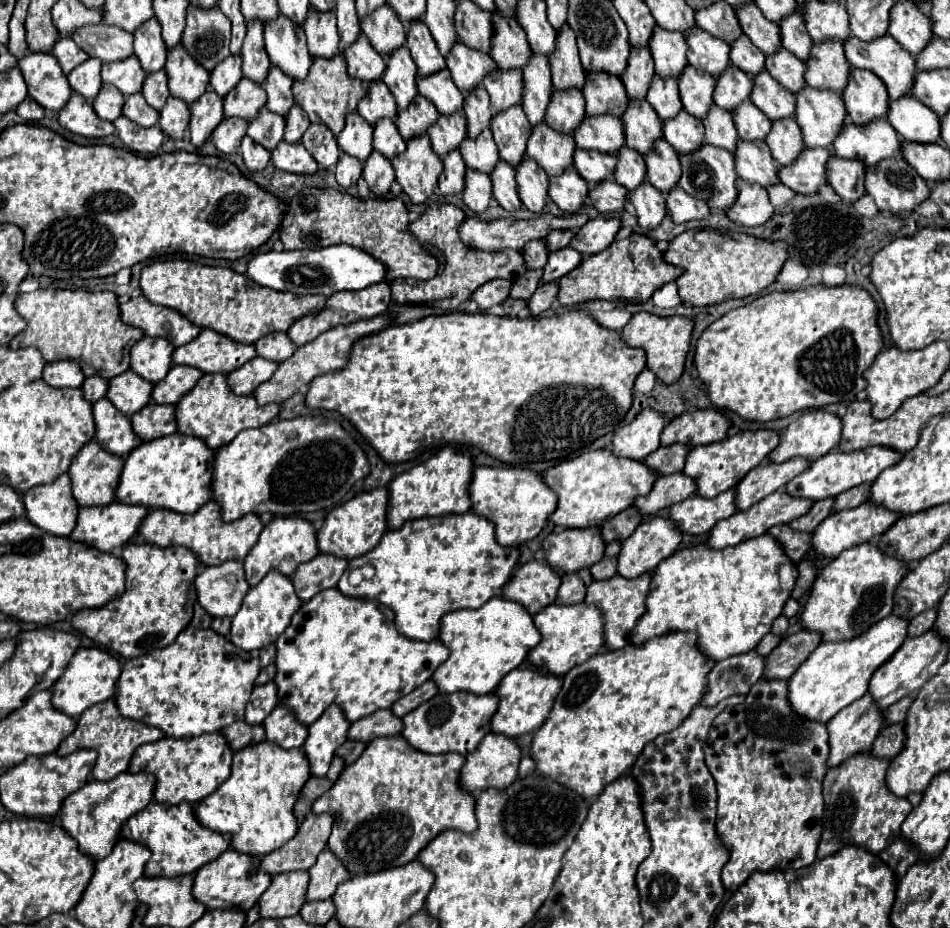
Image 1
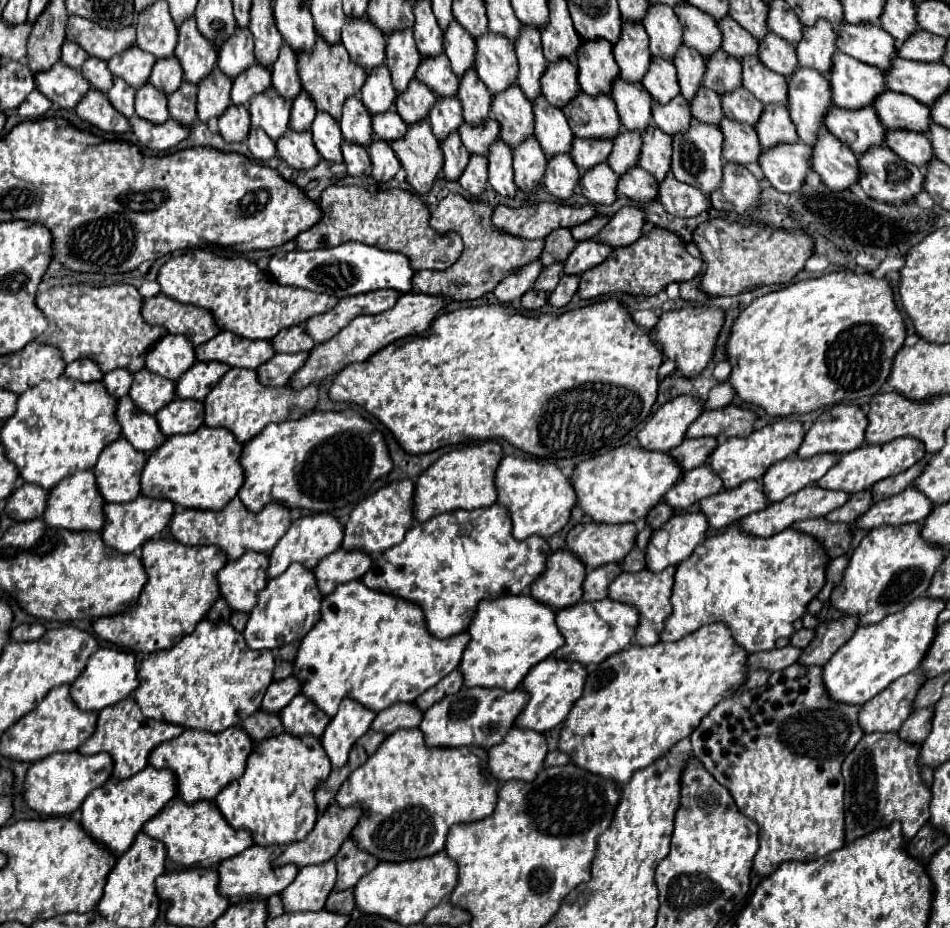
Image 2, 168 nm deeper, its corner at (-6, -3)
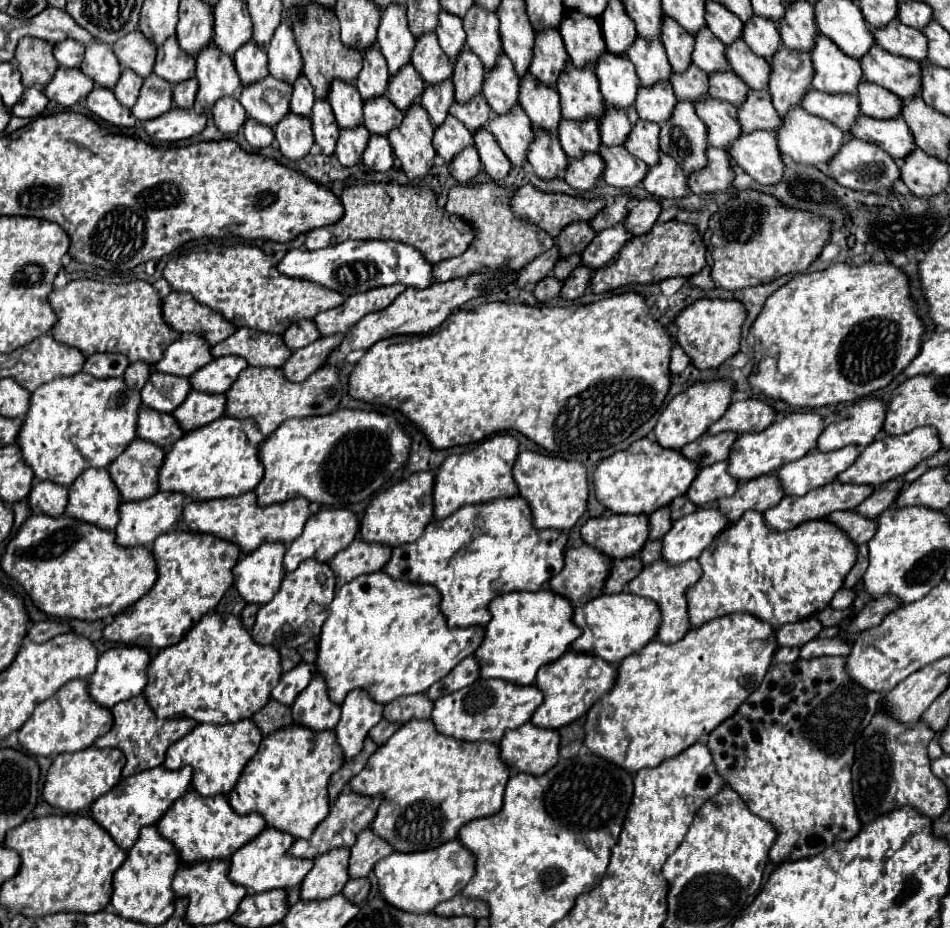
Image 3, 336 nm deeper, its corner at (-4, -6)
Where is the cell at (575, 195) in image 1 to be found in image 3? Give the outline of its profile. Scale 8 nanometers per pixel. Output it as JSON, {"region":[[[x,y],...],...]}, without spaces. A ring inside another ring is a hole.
{"region":[[[534,129],[534,139],[528,145],[528,163],[542,179],[558,177],[568,165],[558,135],[544,135],[544,131]]]}

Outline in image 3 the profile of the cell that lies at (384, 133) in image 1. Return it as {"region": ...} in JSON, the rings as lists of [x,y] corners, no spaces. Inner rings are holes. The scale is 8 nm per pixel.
{"region":[[[372,99],[372,103],[364,103],[364,127],[374,135],[386,135],[390,129],[398,127],[404,113],[390,99]]]}

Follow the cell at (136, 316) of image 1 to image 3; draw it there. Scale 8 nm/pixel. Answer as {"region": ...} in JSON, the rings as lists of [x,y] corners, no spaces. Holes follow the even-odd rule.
{"region":[[[172,291],[162,301],[164,321],[180,331],[180,333],[198,333],[210,345],[220,343],[236,331],[236,325],[230,325],[218,311],[210,311],[210,307],[200,305],[192,295]]]}

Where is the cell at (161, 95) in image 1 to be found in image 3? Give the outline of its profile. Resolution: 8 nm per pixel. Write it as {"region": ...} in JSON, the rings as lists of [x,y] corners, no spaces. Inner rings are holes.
{"region":[[[172,35],[172,39],[164,43],[164,47],[158,47],[154,73],[166,79],[168,83],[176,85],[194,75],[194,65],[196,65],[196,59],[192,59],[192,55],[184,55],[180,51],[180,45],[176,43],[176,35]]]}

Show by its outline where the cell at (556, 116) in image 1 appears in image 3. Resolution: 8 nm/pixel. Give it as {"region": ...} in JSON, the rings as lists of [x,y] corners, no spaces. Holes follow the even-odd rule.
{"region":[[[536,31],[530,73],[538,81],[554,87],[566,61],[568,61],[568,53],[564,49],[564,41],[562,41],[560,33],[544,31],[544,35],[540,35],[540,31]]]}

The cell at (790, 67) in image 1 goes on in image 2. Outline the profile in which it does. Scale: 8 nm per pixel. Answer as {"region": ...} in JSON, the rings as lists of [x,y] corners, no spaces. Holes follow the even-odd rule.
{"region":[[[770,32],[764,40],[760,40],[760,52],[758,58],[774,72],[790,78],[798,70],[798,58],[796,58],[796,48]]]}

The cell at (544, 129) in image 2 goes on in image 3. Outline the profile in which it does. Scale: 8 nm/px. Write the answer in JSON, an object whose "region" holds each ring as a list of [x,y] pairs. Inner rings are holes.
{"region":[[[526,71],[524,79],[520,79],[518,103],[524,107],[534,127],[546,131],[558,129],[562,115],[560,115],[560,99],[556,95],[556,89],[544,87],[544,83],[534,79],[530,71]]]}

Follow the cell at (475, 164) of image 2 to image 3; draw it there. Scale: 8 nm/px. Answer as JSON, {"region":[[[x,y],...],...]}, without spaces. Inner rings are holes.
{"region":[[[466,147],[450,163],[450,175],[454,179],[462,181],[462,183],[466,183],[468,179],[472,179],[480,169],[482,169],[482,163],[480,163],[480,157],[478,157],[476,147]]]}

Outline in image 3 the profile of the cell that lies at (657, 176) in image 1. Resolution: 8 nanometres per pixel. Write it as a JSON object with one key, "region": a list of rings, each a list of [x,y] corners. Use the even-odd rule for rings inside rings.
{"region":[[[638,119],[634,123],[628,139],[624,141],[624,147],[632,155],[642,159],[648,167],[652,167],[654,163],[658,163],[658,149],[660,149],[658,135],[660,135],[660,125],[658,123]]]}

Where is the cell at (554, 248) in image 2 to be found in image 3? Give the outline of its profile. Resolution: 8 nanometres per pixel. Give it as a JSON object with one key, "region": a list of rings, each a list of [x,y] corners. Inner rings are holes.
{"region":[[[588,221],[584,223],[570,223],[564,227],[564,231],[556,237],[556,243],[560,245],[560,255],[568,257],[574,253],[582,253],[584,247],[596,237],[596,231],[590,227]]]}

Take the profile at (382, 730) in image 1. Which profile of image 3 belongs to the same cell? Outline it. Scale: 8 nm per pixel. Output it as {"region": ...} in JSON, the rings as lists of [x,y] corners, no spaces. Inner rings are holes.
{"region":[[[404,695],[384,707],[384,717],[392,719],[392,711],[398,709],[400,723],[406,723],[410,719],[430,719],[432,707],[434,707],[434,701],[430,701],[428,695]]]}

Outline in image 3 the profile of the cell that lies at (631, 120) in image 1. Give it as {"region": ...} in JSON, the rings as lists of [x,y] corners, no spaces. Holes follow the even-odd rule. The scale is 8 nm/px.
{"region":[[[604,51],[596,65],[596,75],[600,81],[600,93],[604,101],[612,107],[634,105],[638,91],[638,77],[632,61],[626,55],[610,55]]]}

